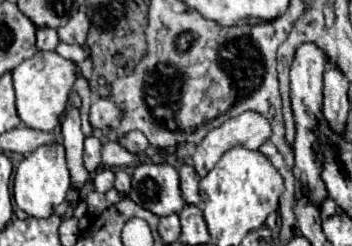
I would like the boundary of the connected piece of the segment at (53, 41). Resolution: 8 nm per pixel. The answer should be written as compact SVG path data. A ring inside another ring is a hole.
M42 28L42 30L38 30L36 32L36 48L38 50L56 50L56 46L60 44L60 40L58 40L58 34L56 34L56 30L52 30L52 28Z

